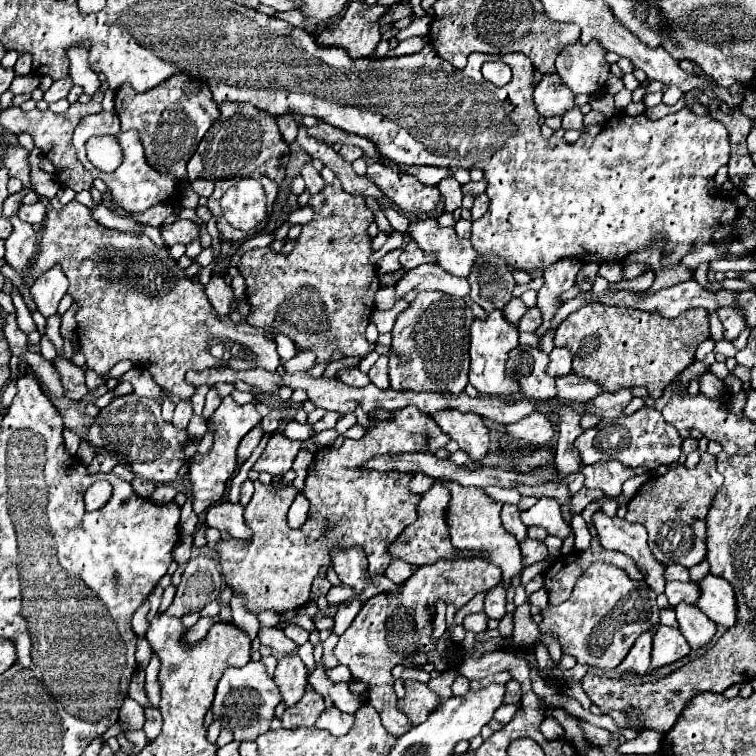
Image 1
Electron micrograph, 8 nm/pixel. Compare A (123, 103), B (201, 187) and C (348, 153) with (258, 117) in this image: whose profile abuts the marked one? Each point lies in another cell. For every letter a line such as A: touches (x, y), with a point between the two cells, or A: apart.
A: touches (186, 164)
B: touches (203, 177)
C: apart

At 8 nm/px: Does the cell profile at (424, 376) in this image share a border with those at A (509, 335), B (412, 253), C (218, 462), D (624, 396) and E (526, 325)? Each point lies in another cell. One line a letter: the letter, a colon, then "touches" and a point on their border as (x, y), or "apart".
A: touches (467, 349)
B: apart
C: apart
D: apart
E: apart

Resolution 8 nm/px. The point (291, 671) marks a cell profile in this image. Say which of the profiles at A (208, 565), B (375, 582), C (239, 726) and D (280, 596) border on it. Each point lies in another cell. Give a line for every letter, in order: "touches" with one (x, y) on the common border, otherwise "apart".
A: apart
B: apart
C: touches (277, 688)
D: apart

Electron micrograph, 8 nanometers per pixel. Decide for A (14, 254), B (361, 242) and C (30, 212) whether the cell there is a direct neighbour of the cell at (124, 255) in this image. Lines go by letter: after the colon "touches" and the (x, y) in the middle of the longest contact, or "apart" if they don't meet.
A: touches (34, 256)
B: touches (260, 327)
C: touches (46, 210)

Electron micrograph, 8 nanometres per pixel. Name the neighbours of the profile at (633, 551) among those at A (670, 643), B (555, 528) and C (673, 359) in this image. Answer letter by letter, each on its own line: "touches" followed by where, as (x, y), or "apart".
A: apart
B: apart
C: apart

